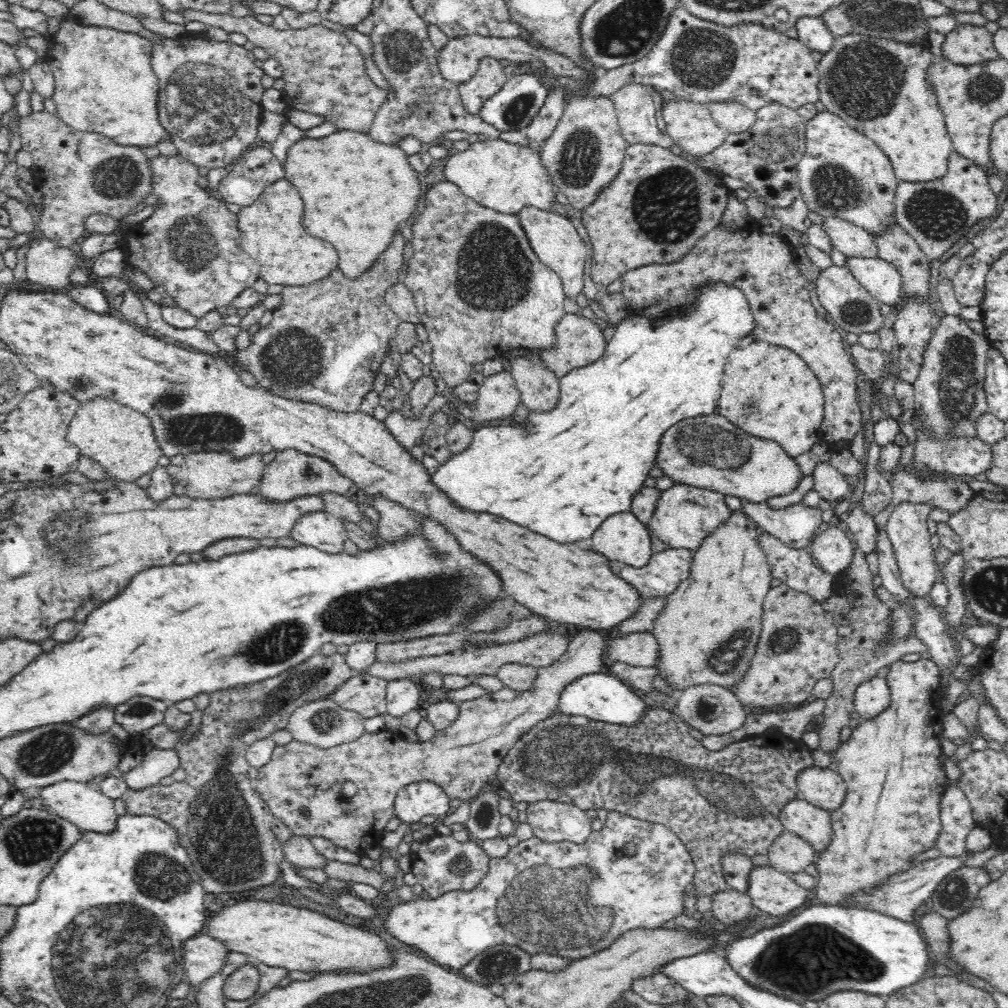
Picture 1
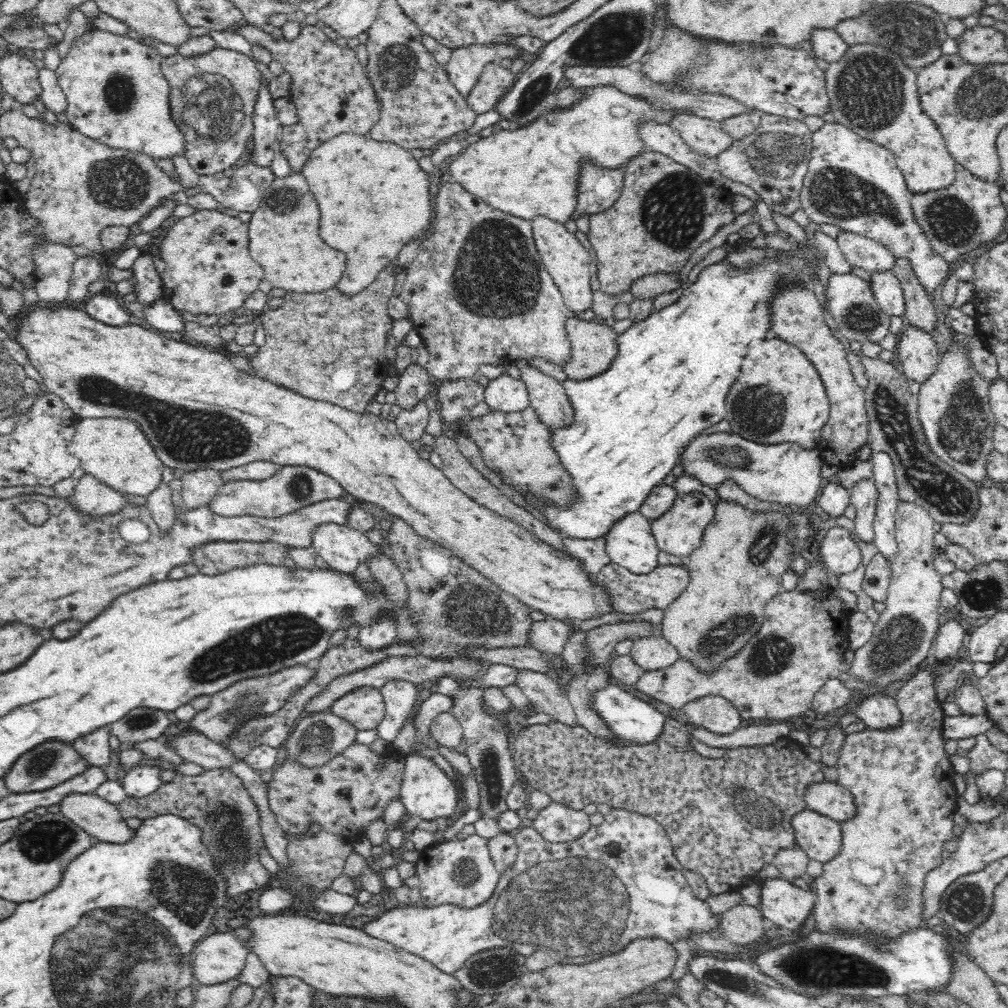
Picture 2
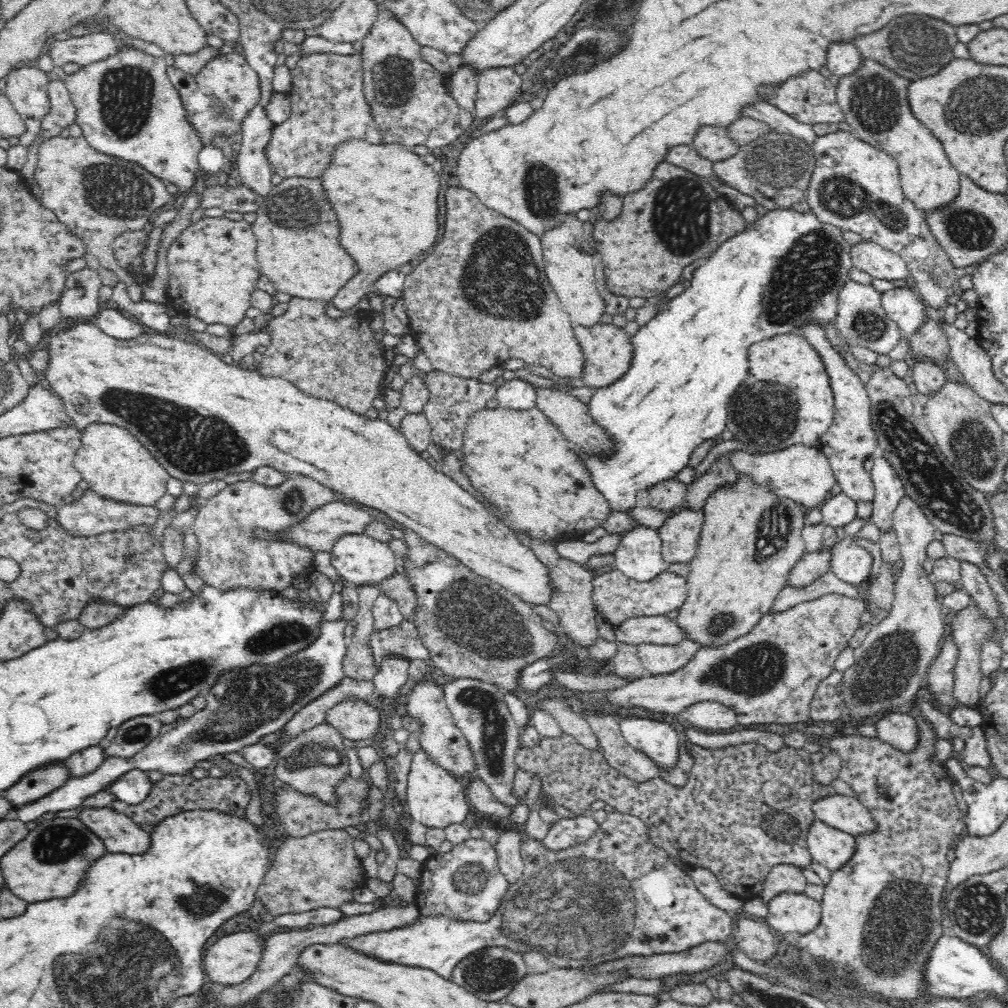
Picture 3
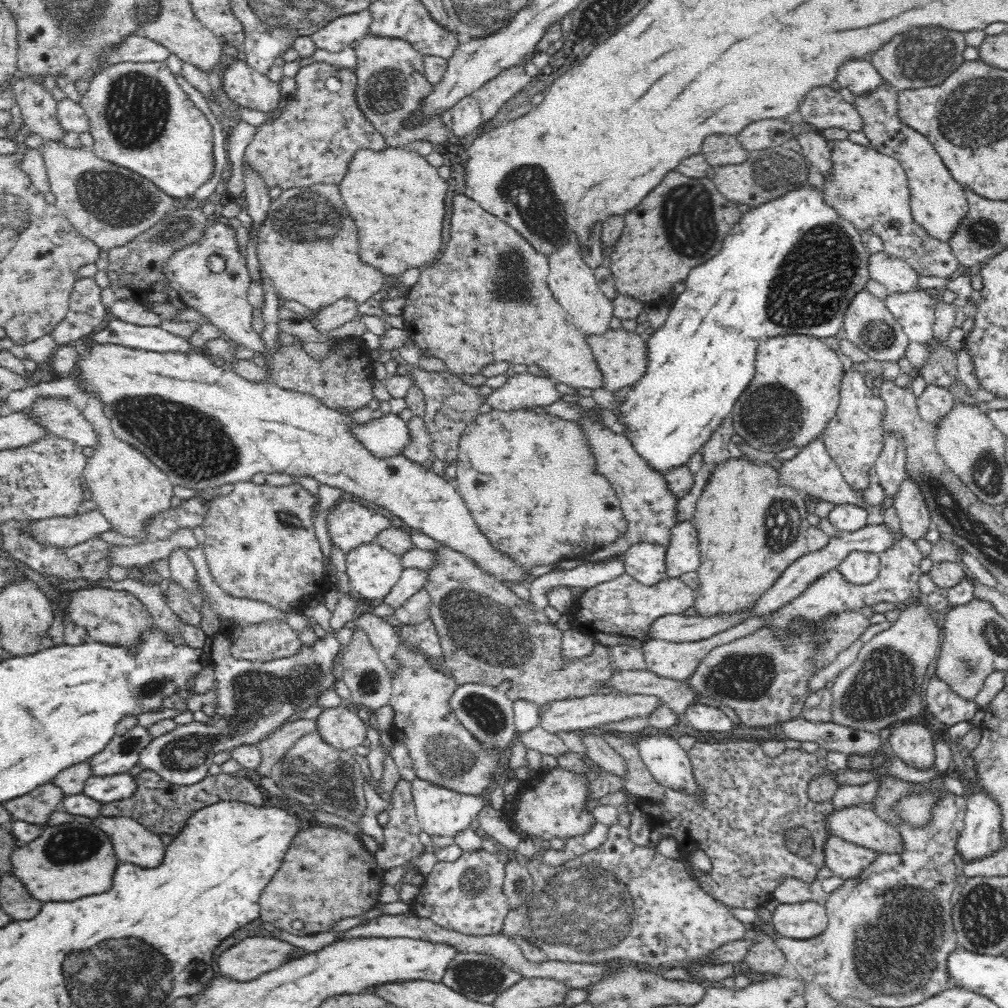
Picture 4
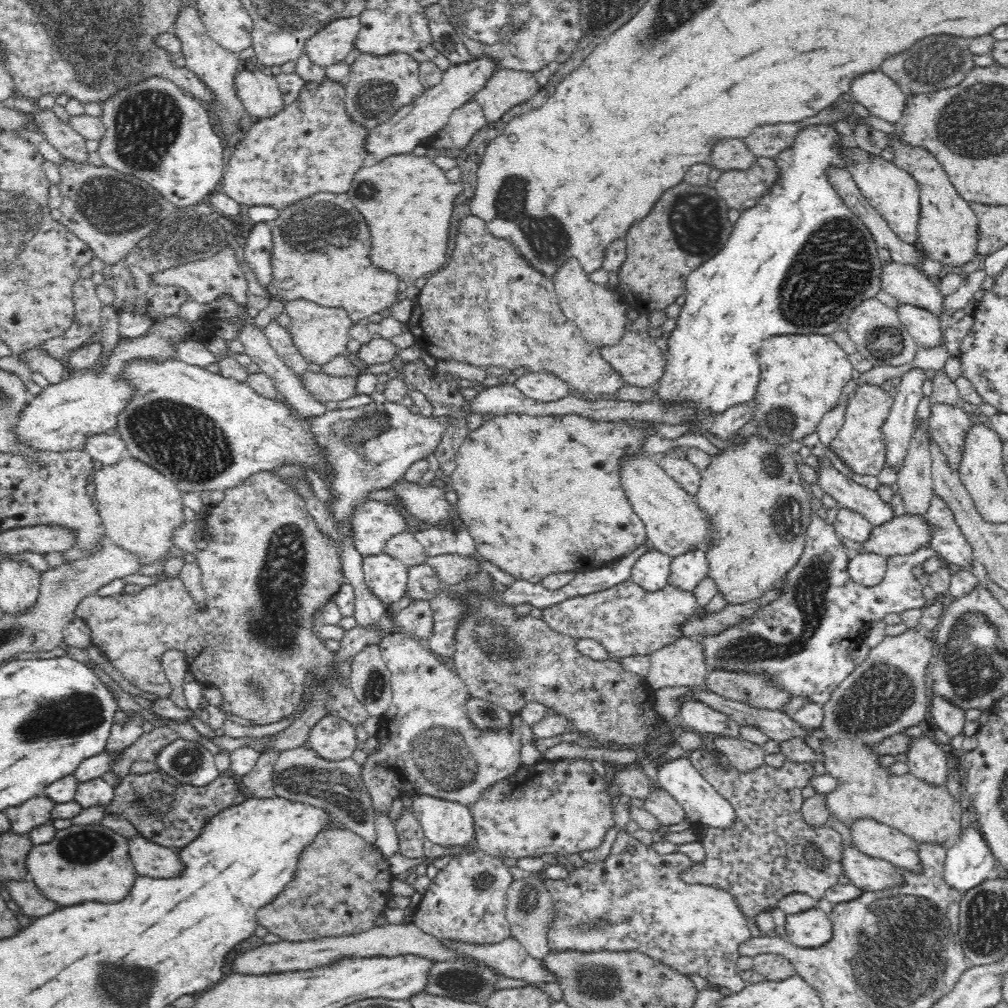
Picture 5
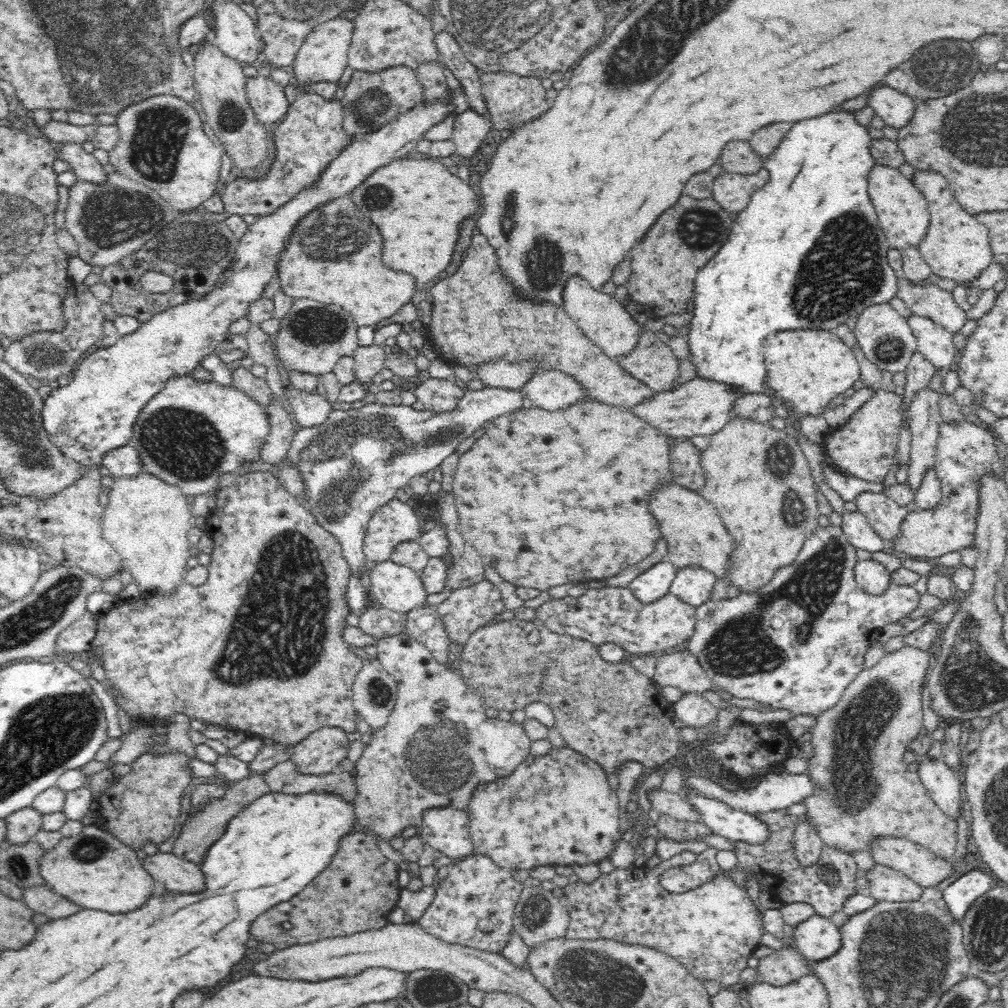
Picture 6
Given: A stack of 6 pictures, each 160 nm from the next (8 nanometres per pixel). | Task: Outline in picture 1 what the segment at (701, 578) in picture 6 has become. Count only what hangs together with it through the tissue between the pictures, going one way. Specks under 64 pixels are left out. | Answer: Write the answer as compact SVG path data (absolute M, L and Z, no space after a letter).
M675 483L675 486L662 492L657 512L650 520L648 527L668 548L690 549L694 552L714 528L731 516L719 492L697 488L691 485Z

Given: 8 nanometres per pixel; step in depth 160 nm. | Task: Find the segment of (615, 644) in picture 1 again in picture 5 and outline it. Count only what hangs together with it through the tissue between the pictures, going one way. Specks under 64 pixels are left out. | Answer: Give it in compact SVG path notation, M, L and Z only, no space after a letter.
M680 637L676 642L649 656L651 665L646 681L655 689L701 687L711 673L700 640Z

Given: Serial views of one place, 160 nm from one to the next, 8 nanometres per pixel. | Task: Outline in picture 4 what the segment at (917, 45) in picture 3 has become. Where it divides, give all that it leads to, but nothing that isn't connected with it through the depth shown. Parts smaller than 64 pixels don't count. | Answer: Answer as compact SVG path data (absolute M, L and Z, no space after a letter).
M912 28L910 32L906 32L906 36L896 36L890 44L886 44L878 52L874 52L874 56L870 56L870 62L878 68L877 71L886 82L891 83L898 91L933 87L942 84L952 72L966 61L962 56L965 48L962 32L950 32L944 28Z

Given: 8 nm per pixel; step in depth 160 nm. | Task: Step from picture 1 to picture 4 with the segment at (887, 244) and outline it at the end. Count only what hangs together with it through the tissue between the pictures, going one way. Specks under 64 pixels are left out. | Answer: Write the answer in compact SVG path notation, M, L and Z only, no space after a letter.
M946 345L938 347L917 374L924 377L928 385L949 390L959 380L957 356Z

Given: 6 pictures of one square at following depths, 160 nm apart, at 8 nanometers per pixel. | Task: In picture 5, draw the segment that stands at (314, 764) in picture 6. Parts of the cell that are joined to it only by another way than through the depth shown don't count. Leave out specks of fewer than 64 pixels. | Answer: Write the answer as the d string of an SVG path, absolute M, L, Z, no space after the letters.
M324 715L312 728L303 746L328 761L341 761L356 750L356 730L349 722Z

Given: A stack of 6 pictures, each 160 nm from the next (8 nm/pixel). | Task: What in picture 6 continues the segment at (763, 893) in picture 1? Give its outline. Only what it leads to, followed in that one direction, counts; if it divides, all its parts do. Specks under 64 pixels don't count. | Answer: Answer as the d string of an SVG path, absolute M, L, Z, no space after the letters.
M812 916L794 929L791 944L808 961L820 962L834 956L842 948L842 932L828 918Z

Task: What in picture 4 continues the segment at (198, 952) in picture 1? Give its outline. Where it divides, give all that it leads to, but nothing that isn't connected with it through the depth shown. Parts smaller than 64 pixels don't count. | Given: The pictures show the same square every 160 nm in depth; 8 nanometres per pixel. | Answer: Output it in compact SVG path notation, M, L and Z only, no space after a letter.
M271 937L246 938L220 954L218 968L222 976L249 981L298 956L300 949L286 941Z

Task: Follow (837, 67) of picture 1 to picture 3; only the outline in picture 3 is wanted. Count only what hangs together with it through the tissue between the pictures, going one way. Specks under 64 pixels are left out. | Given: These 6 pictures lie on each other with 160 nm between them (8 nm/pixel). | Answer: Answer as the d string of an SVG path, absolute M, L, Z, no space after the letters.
M866 58L857 71L840 79L836 96L853 134L896 159L906 198L927 217L954 202L961 187L960 173L951 166L934 133L912 115L906 99L906 88L910 83L888 67Z

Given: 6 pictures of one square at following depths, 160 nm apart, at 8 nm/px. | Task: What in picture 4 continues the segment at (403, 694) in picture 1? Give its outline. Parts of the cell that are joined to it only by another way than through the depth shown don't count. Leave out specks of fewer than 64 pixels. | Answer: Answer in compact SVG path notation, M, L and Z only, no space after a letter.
M368 610L360 613L353 621L355 629L364 631L369 636L371 644L377 648L380 661L389 668L390 672L396 672L398 662L395 651L401 642L397 625Z

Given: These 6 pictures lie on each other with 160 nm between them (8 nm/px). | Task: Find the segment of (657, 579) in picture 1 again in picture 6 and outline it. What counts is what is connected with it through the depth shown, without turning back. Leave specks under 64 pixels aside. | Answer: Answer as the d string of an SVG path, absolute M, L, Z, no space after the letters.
M628 587L586 589L582 596L549 599L534 609L536 620L560 635L570 635L588 642L614 643L629 655L673 651L683 647L695 631L696 608L683 603L672 593L652 604L642 604Z

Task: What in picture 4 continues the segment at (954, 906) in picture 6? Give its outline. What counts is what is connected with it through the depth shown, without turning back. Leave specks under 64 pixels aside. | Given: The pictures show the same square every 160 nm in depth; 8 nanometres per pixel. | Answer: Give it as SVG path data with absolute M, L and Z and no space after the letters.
M969 788L964 830L958 837L955 851L965 864L974 864L994 856L1002 847L998 803L984 791Z

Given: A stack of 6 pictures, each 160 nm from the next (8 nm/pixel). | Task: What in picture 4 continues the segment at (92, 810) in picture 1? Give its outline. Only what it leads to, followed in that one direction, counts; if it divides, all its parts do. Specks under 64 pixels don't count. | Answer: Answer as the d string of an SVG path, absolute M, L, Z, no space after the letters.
M98 815L92 823L109 836L121 863L140 868L158 868L163 864L166 848L162 839L137 820Z

